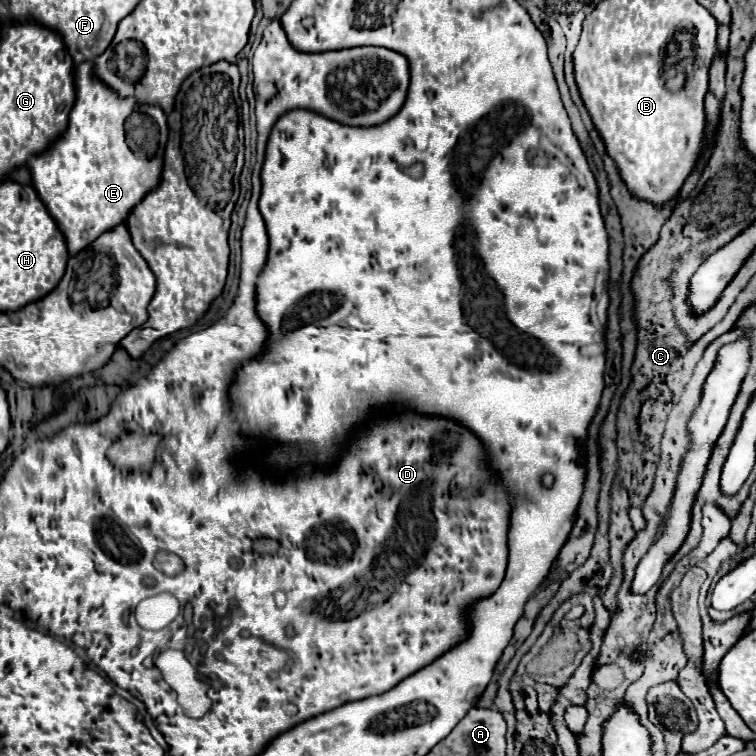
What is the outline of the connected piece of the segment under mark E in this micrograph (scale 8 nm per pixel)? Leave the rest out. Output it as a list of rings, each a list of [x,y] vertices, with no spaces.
[[[92,63],[78,65],[76,93],[78,97],[70,113],[70,123],[66,133],[56,143],[52,143],[48,151],[32,157],[28,163],[32,171],[34,187],[42,203],[46,205],[48,213],[52,213],[54,221],[60,225],[68,241],[70,255],[76,255],[80,249],[86,249],[92,241],[96,241],[100,233],[106,233],[108,229],[114,229],[120,223],[126,223],[126,217],[146,197],[146,193],[158,187],[162,167],[164,167],[164,149],[168,141],[166,113],[160,107],[140,105],[132,97],[120,99],[110,87],[106,87],[94,77]]]

